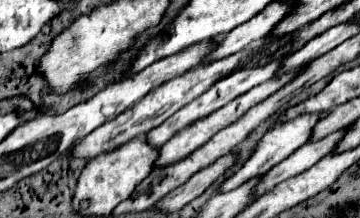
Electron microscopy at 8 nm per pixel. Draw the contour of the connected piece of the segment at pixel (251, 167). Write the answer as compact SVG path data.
M314 113L314 115L302 115L296 117L288 123L276 125L274 129L270 129L256 145L254 153L244 161L244 165L232 173L228 179L224 179L224 183L218 187L218 193L226 193L232 189L238 189L242 183L266 173L268 169L272 169L274 165L278 165L282 159L286 159L290 153L294 153L294 149L298 149L300 145L304 145L312 133L312 125L316 125L316 121L322 115Z

